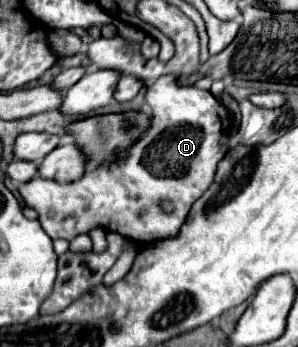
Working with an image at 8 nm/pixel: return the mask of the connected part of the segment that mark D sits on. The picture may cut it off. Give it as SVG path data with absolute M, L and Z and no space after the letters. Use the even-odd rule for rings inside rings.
M174 75L160 77L156 83L152 83L148 87L146 101L154 113L154 129L150 129L150 133L146 133L146 137L142 137L142 141L134 145L134 149L130 149L130 157L126 157L122 165L102 165L102 169L88 167L84 177L72 183L56 183L50 179L34 177L18 187L20 197L28 207L38 211L38 219L44 231L52 239L62 237L72 241L76 235L94 229L94 225L102 225L106 231L114 231L142 243L172 237L184 223L192 203L210 187L218 161L230 149L232 117L230 113L226 117L226 107L210 91L202 91L196 87L180 87ZM162 203L170 203L172 211L164 211Z

